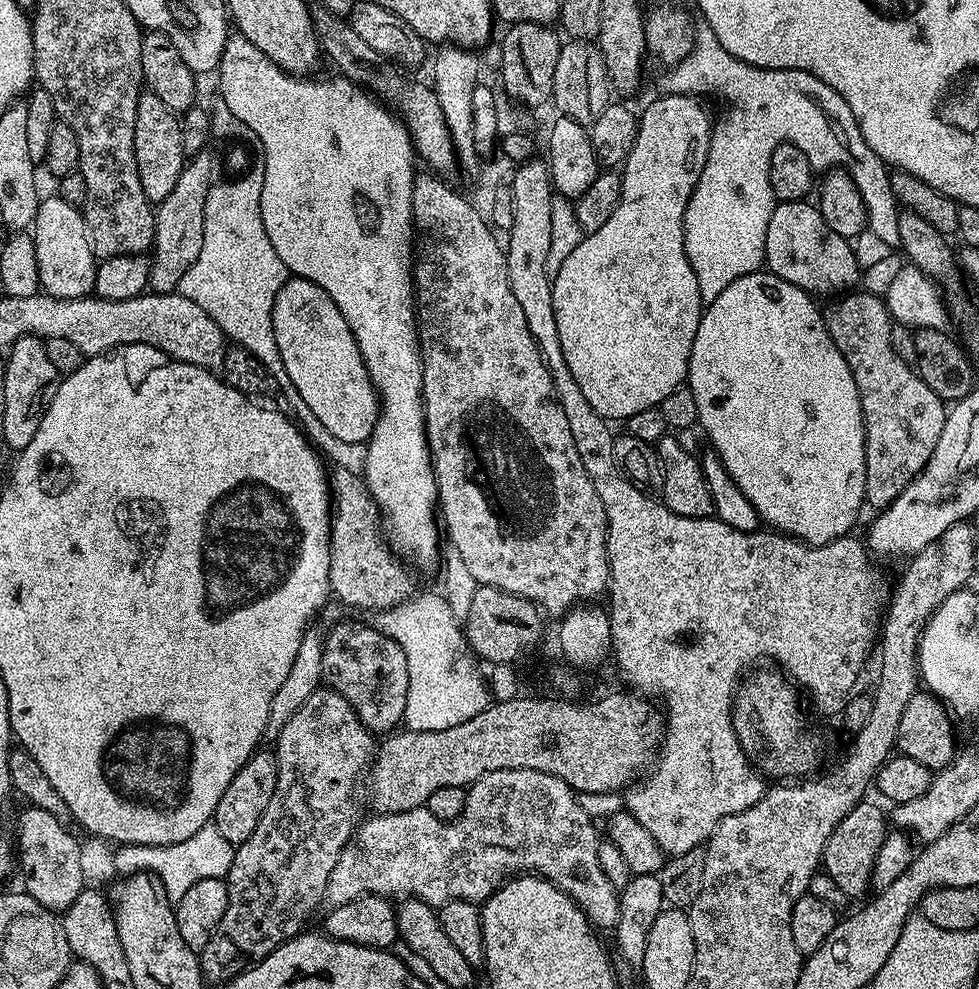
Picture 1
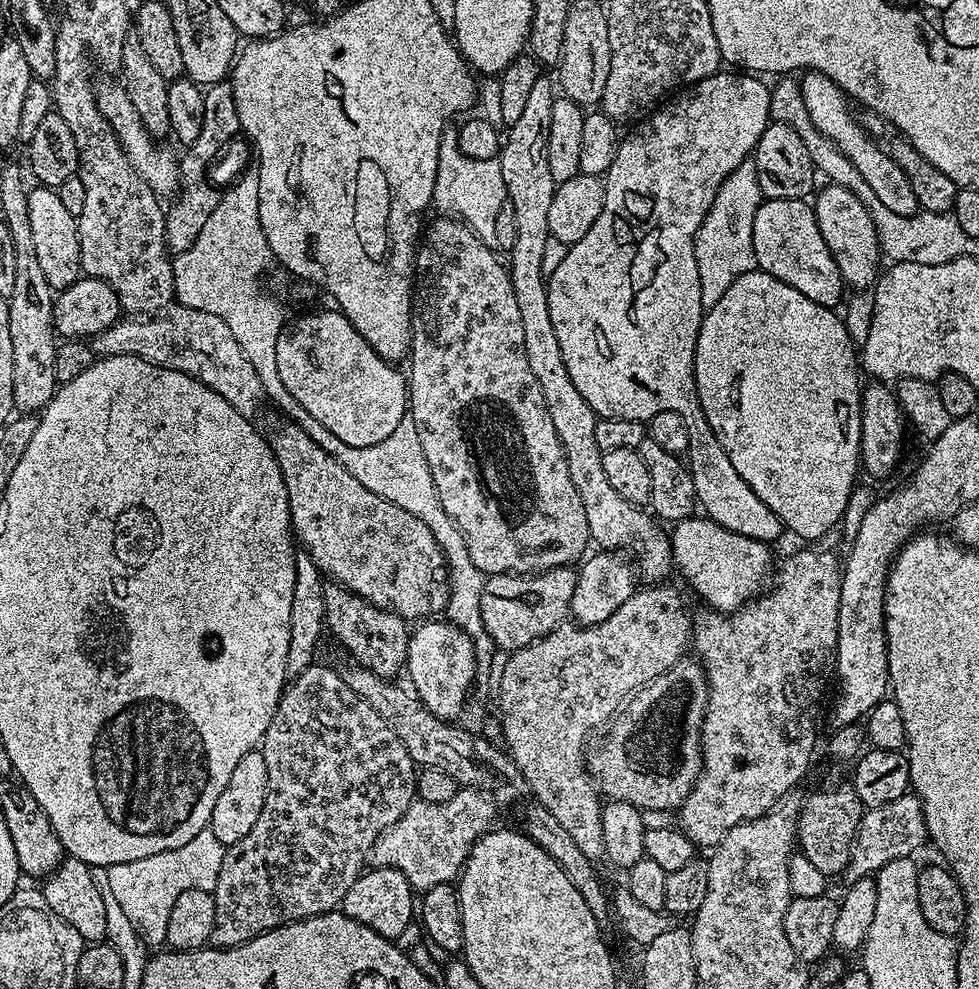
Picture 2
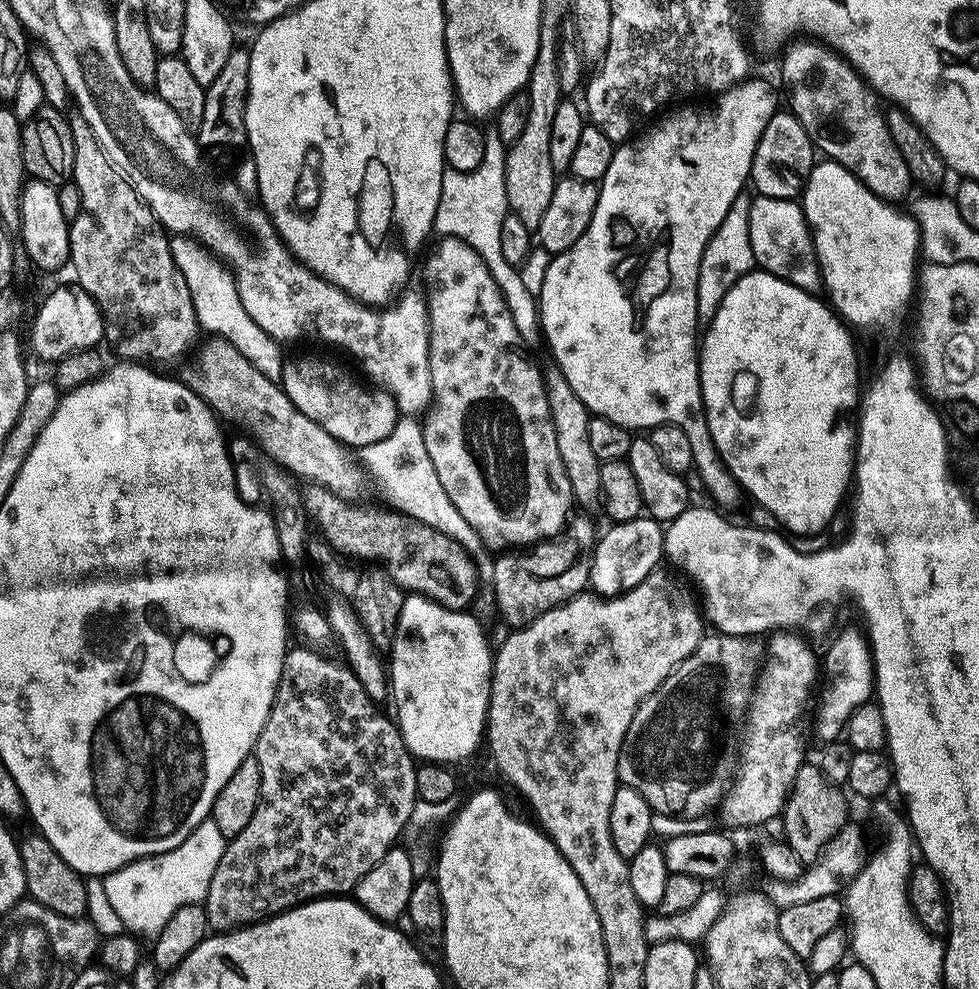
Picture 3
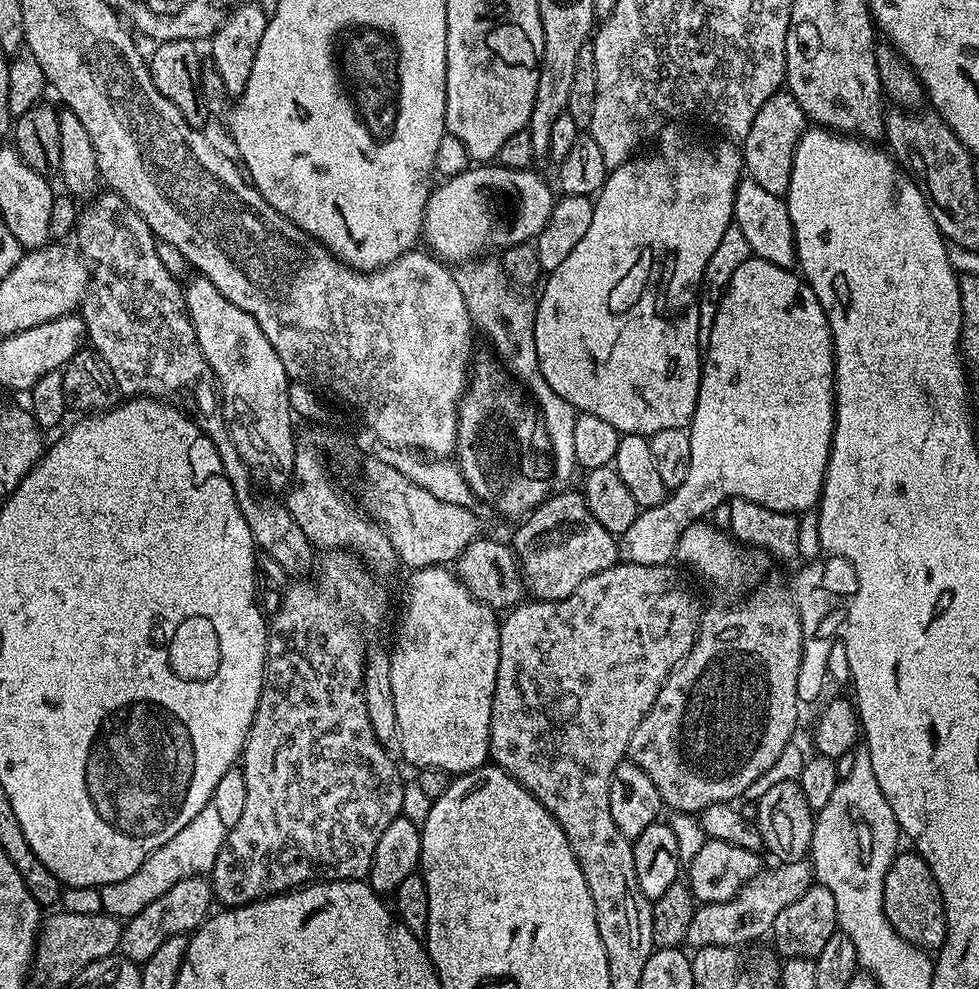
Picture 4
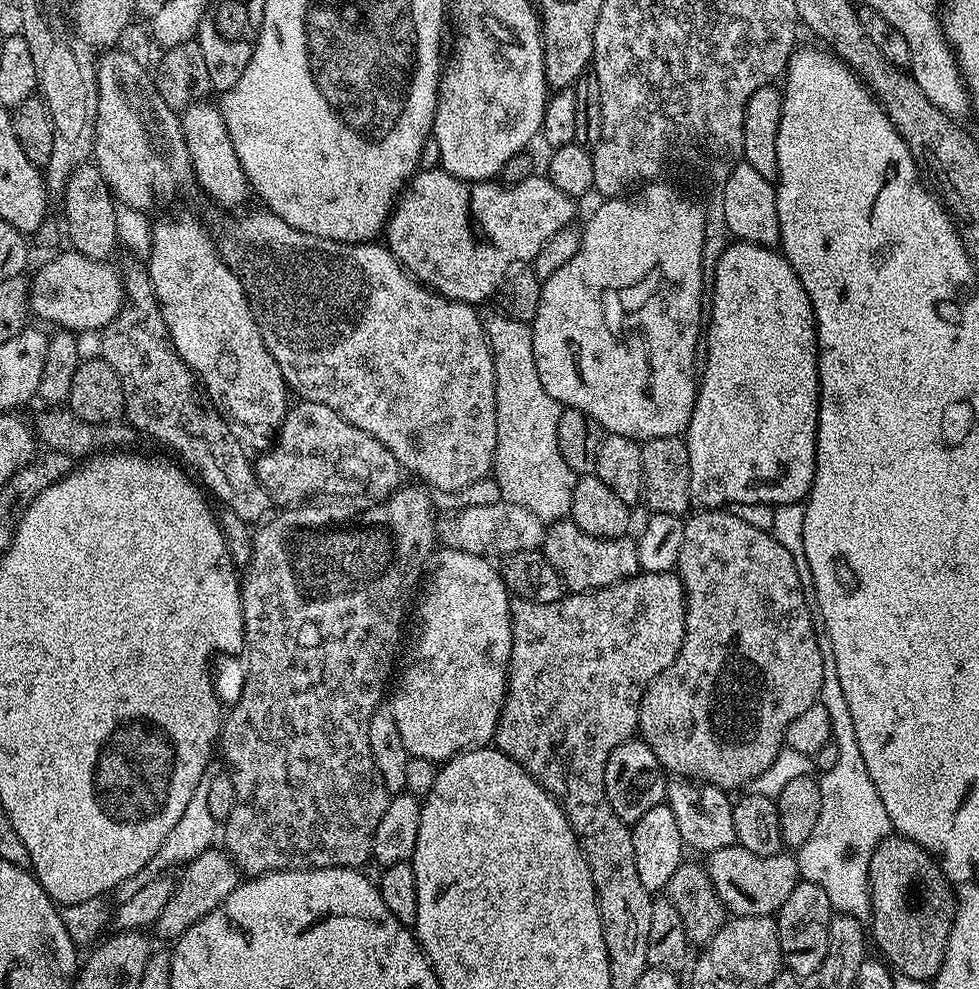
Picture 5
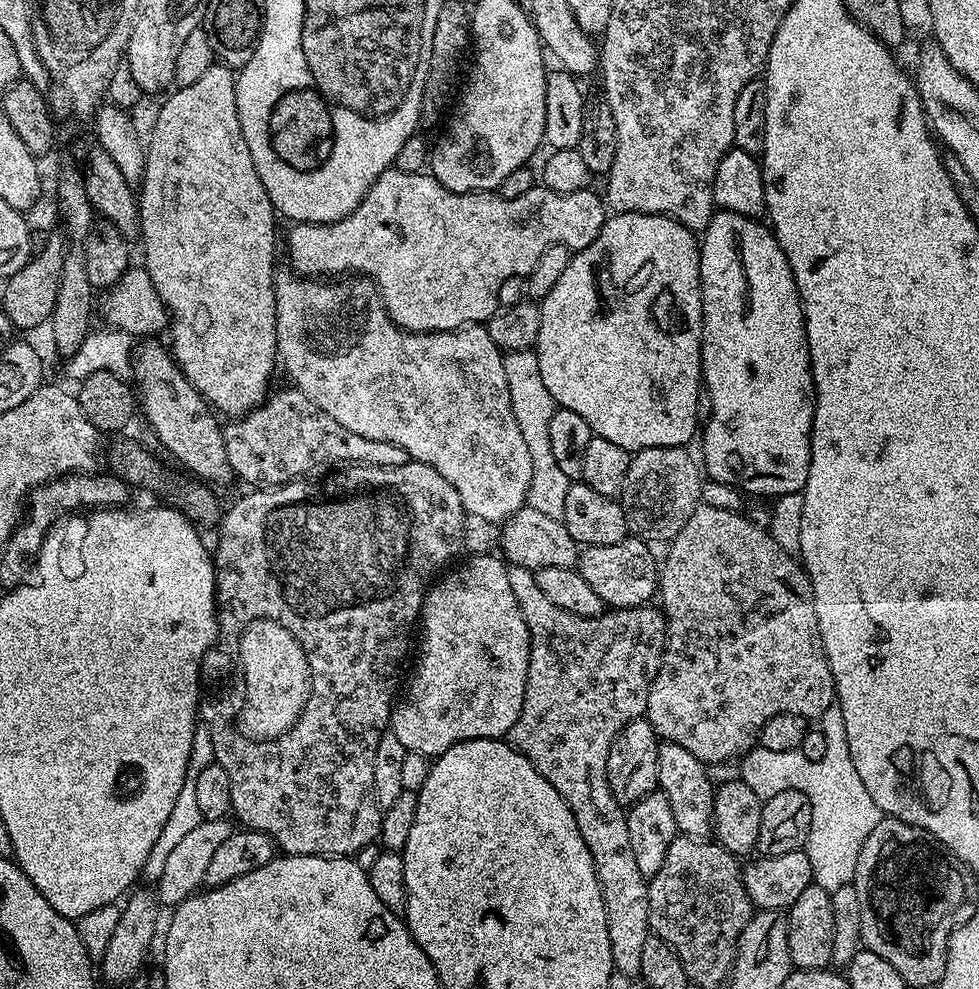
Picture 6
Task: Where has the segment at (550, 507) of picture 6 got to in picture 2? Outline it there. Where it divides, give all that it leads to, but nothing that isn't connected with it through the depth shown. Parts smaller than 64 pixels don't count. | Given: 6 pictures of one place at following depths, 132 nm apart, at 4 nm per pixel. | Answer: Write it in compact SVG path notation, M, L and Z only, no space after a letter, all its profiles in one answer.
M445 127L438 146L438 174L434 178L434 190L432 191L432 204L440 211L437 213L448 218L461 220L482 243L492 246L494 245L494 221L498 218L498 210L502 210L507 198L508 191L506 190L506 182L502 182L502 166L499 159L471 160L460 149L456 128Z

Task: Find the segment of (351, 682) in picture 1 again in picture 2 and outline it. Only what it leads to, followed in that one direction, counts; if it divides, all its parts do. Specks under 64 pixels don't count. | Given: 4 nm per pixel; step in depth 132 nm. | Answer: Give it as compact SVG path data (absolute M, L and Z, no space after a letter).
M328 582L324 585L326 614L324 623L327 631L349 652L355 663L361 664L369 672L392 678L408 659L409 625L403 616L388 608L374 606L366 598L354 594L341 584Z

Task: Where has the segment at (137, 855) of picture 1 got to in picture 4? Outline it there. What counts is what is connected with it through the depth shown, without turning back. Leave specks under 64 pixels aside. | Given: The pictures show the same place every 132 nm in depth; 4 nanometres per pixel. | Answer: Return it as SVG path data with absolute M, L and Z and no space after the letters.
M211 806L202 809L181 832L174 834L174 838L170 838L170 842L156 848L146 857L143 866L130 878L117 884L105 884L99 889L103 911L117 918L134 917L147 904L166 894L166 890L170 890L178 882L191 876L204 876L211 873L224 840L228 836L228 830L226 826L222 826L222 818L218 810L214 810Z

